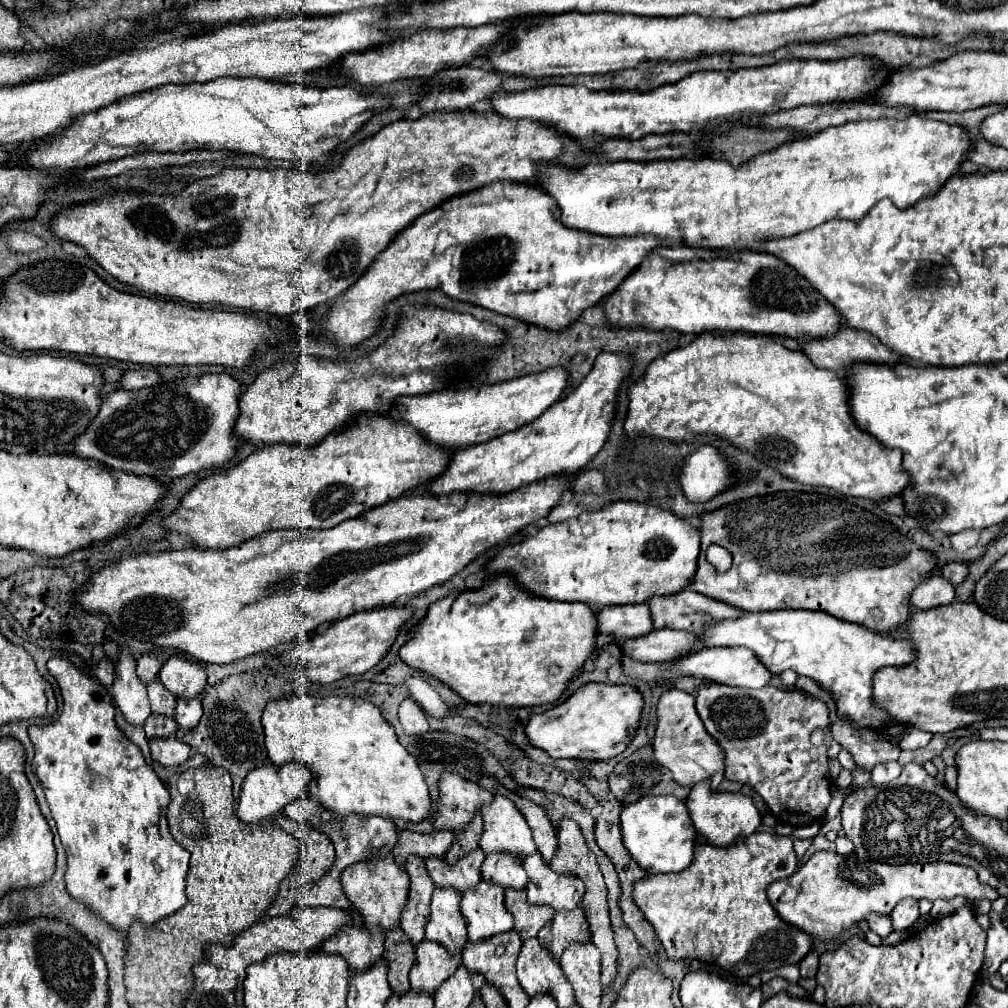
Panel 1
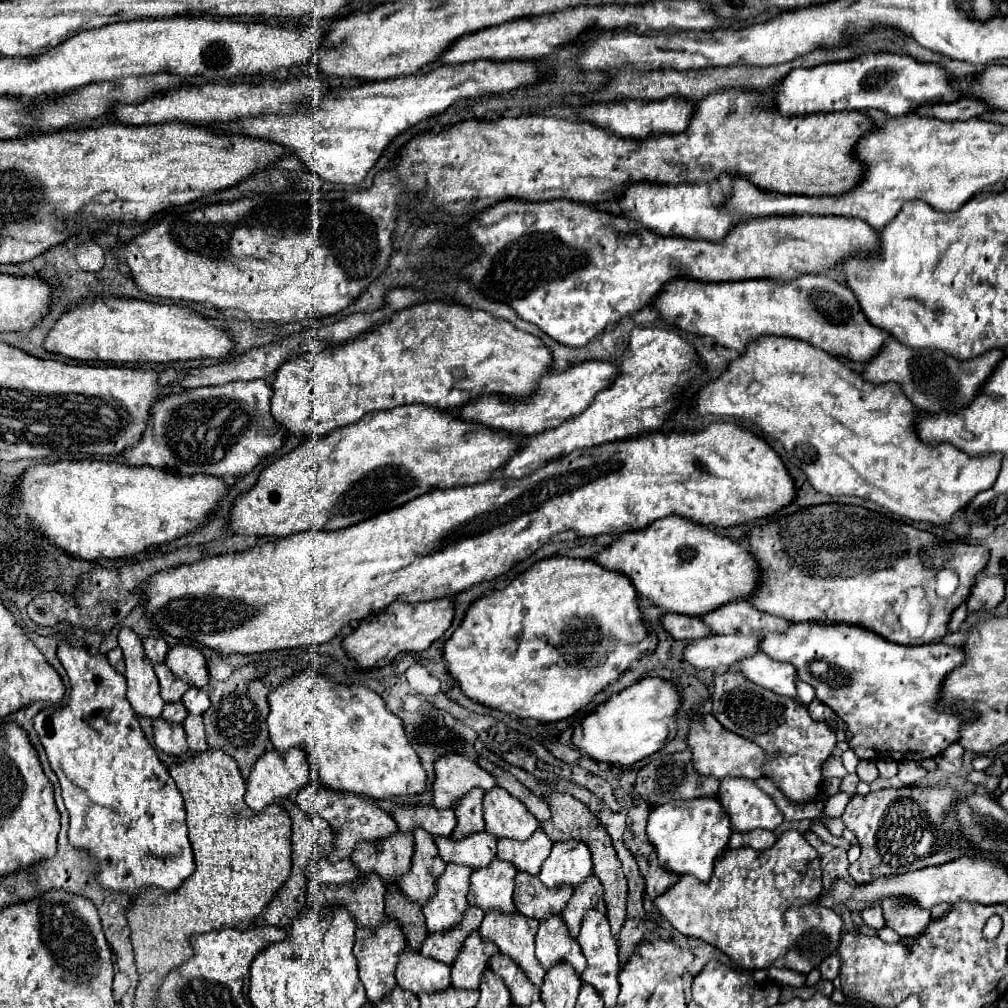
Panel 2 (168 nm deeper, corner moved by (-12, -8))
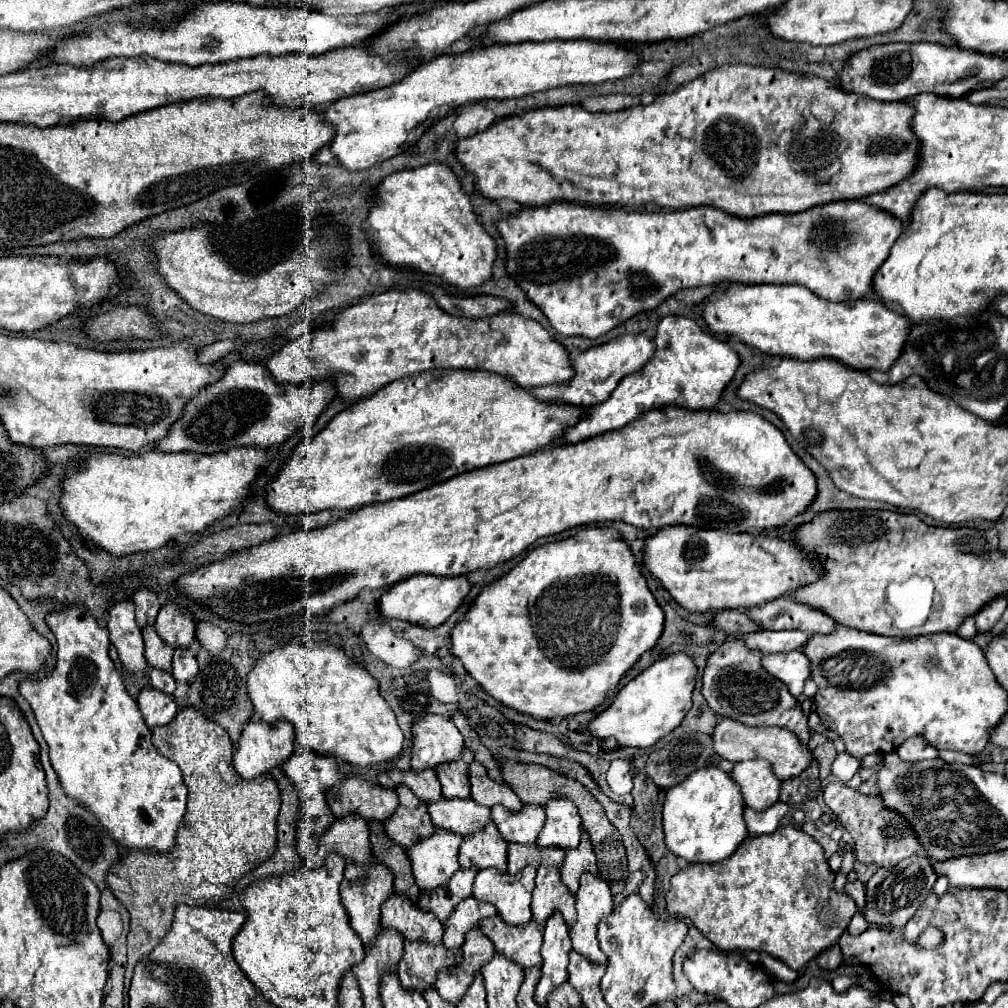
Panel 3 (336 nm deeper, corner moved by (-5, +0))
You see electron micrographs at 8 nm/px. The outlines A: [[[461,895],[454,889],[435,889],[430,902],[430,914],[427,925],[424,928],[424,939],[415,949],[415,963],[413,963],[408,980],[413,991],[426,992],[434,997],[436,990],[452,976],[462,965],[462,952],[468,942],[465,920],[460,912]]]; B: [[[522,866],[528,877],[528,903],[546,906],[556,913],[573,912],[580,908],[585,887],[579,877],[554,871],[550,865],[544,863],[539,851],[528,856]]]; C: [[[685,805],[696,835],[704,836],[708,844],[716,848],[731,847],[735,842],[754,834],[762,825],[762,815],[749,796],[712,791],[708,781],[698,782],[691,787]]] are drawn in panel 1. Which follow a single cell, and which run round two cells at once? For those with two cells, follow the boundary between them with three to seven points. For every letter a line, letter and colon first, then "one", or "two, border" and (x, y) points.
A: two, border (423, 939), (440, 943), (453, 955), (458, 954), (460, 956)
B: one
C: one

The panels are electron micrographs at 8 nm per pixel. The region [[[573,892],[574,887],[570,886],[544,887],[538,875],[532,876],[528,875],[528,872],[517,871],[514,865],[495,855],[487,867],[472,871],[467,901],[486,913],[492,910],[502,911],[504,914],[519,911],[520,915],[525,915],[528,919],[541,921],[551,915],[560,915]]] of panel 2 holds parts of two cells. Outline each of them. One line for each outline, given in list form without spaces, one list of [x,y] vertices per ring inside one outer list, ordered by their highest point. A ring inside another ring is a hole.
[[[496,855],[487,867],[472,871],[467,901],[484,912],[502,911],[504,914],[516,912],[513,903],[515,873],[517,868]]]
[[[524,871],[515,873],[513,903],[515,904],[516,911],[519,911],[520,915],[527,916],[528,919],[541,921],[547,919],[551,915],[560,915],[573,892],[574,887],[570,886],[558,886],[554,888],[544,887],[538,875],[528,875],[528,872]]]

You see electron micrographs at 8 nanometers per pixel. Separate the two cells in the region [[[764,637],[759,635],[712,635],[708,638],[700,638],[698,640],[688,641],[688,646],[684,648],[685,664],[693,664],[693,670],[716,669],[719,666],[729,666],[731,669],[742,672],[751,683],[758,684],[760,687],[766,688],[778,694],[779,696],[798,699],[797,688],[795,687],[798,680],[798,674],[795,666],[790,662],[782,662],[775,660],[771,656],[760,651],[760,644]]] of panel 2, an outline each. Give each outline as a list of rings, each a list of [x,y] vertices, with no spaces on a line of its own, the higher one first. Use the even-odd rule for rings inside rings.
[[[712,635],[708,638],[688,641],[684,648],[685,664],[693,664],[693,670],[716,669],[719,666],[733,667],[740,660],[754,656],[760,651],[760,644],[764,637],[759,635]]]
[[[759,651],[754,656],[740,660],[731,669],[742,672],[751,683],[771,690],[779,696],[798,699],[795,687],[798,674],[790,662],[775,660]]]

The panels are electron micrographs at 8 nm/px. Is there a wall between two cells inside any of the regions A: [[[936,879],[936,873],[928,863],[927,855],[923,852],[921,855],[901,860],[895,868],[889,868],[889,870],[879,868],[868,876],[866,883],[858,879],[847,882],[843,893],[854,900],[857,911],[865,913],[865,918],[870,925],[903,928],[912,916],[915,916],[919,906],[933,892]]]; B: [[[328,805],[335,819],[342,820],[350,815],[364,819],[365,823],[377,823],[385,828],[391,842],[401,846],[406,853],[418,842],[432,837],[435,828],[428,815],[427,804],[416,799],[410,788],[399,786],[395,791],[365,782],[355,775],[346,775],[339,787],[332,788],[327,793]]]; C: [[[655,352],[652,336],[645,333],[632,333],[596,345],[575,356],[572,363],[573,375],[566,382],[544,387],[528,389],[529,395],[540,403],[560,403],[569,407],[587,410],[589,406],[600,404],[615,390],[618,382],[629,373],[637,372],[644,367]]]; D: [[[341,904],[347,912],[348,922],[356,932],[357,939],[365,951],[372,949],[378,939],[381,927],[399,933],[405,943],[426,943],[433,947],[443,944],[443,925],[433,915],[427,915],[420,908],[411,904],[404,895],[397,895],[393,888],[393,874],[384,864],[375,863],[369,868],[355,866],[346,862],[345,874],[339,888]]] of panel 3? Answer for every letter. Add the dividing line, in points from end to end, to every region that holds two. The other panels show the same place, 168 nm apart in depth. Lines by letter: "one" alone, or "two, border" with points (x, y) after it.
A: two, border (865, 883), (865, 898), (865, 912)
B: two, border (395, 791), (399, 805), (394, 814), (382, 826)
C: one
D: two, border (394, 893), (380, 907), (379, 923), (381, 926)

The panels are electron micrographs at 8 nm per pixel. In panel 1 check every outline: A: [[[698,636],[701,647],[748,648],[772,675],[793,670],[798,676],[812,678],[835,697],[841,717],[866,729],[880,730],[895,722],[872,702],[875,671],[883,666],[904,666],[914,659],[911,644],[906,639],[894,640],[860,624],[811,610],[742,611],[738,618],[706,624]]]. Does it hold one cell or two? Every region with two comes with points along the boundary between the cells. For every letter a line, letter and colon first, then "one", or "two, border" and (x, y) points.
A: one

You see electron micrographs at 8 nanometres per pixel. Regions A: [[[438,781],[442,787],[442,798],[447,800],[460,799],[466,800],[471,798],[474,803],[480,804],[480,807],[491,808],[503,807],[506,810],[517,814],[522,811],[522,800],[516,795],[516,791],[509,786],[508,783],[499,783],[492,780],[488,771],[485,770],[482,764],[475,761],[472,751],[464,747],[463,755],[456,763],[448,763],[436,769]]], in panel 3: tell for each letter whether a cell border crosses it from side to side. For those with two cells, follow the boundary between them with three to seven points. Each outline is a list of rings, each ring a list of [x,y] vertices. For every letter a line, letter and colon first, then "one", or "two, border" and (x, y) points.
A: two, border (474, 761), (468, 767), (467, 772), (471, 797)

